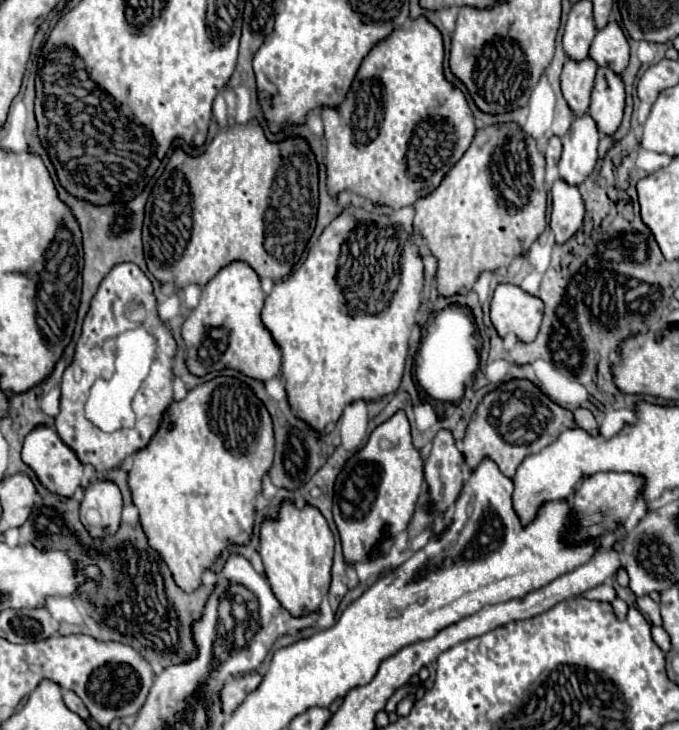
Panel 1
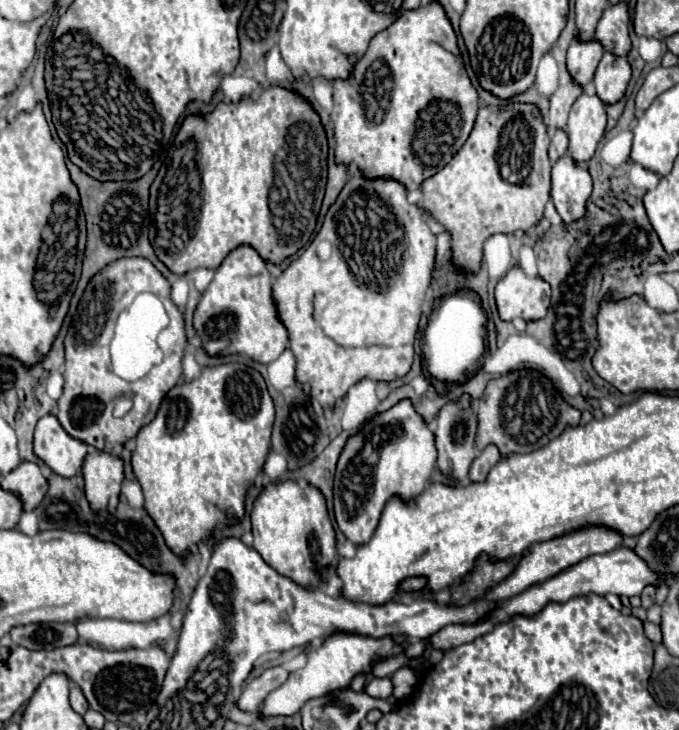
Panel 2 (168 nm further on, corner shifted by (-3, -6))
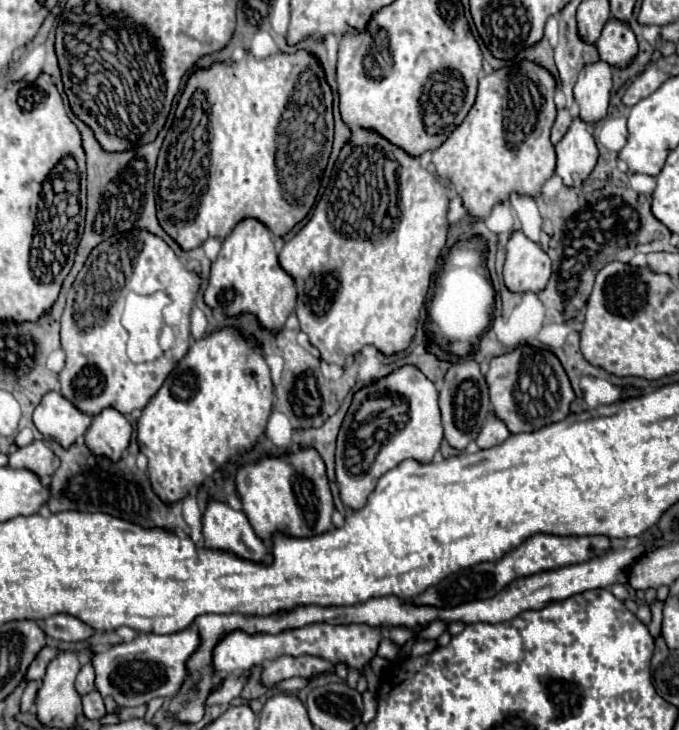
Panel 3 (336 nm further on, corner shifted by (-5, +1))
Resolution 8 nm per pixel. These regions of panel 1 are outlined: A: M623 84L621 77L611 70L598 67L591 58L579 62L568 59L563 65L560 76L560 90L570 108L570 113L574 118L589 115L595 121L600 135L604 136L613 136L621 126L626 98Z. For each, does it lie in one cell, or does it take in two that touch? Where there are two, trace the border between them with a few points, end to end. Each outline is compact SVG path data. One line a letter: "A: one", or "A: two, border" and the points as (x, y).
A: two, border (598, 67), (590, 93), (588, 114)

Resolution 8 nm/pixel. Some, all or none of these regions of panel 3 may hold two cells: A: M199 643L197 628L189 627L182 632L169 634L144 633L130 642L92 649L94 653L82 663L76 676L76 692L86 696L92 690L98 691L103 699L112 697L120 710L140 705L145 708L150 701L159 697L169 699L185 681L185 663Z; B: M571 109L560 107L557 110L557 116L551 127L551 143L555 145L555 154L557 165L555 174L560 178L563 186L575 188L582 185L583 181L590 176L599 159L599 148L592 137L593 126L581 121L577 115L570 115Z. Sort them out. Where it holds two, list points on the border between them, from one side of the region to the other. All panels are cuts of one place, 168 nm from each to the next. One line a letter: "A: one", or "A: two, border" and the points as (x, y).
A: two, border (87, 661), (91, 664), (94, 672), (93, 684), (95, 689)
B: two, border (574, 115), (569, 127), (555, 145)

